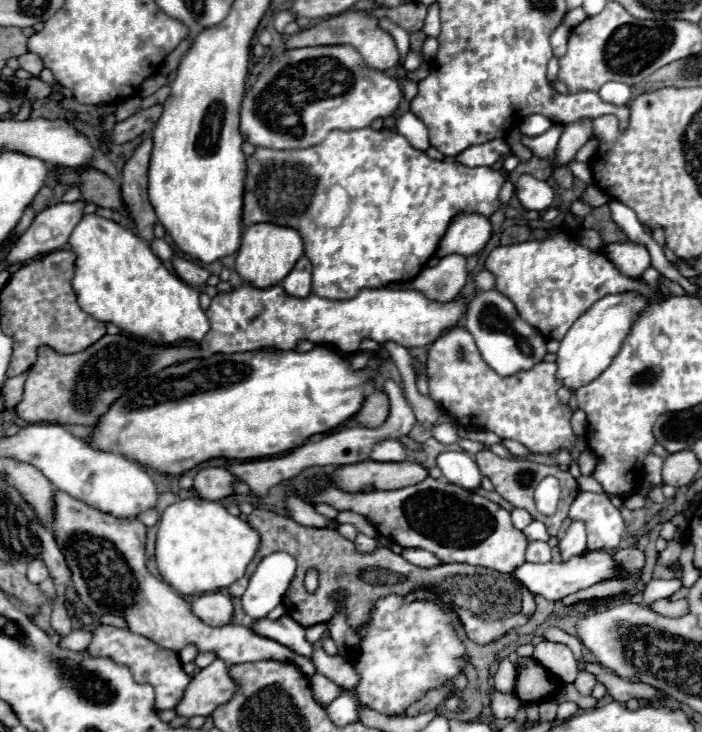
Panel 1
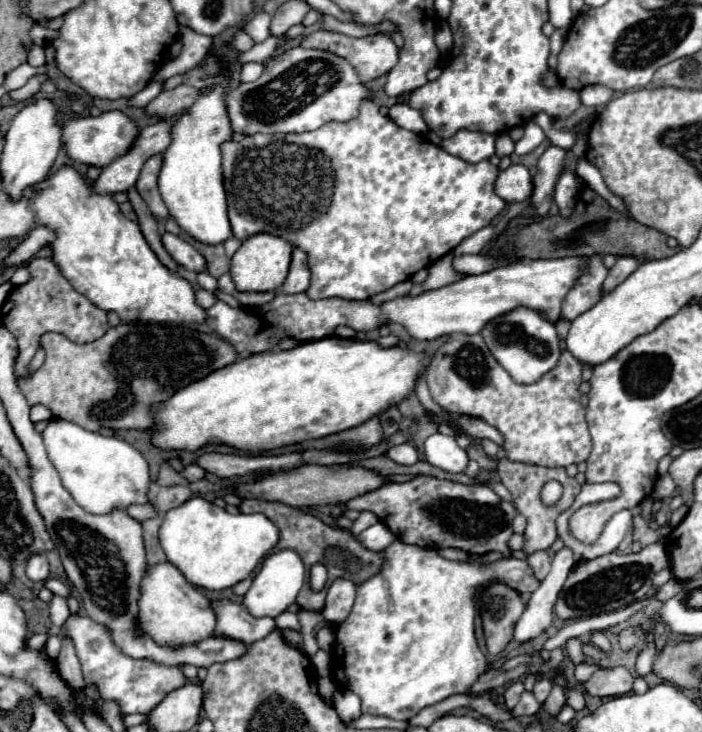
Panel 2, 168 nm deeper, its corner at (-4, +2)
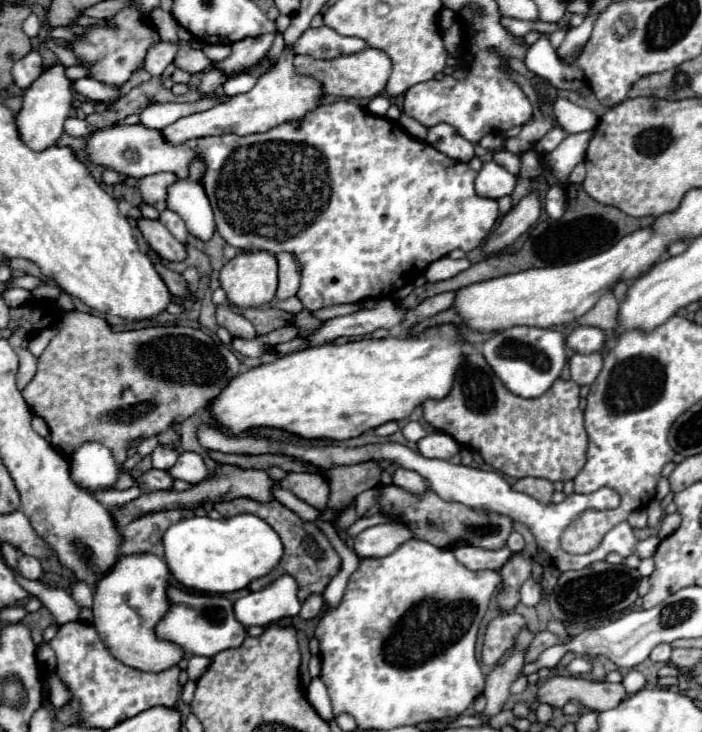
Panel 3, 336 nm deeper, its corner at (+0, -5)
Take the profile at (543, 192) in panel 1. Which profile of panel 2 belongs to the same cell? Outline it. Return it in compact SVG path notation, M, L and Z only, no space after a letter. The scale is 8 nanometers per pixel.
M511 164L505 170L499 170L497 180L495 180L495 192L505 200L505 202L523 202L531 198L533 182L531 174L525 166Z

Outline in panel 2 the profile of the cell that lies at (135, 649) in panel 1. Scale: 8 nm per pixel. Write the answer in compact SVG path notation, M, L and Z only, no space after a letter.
M71 614L61 626L59 636L67 636L73 640L85 682L93 684L103 700L115 700L121 714L145 714L155 708L169 692L187 684L179 666L159 666L151 660L135 660L121 654L111 642L109 630L87 616Z

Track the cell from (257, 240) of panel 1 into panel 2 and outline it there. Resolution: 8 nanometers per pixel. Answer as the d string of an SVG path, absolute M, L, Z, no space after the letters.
M255 234L255 236L247 238L231 258L229 274L233 278L235 288L239 292L273 292L273 290L277 290L287 278L291 254L293 254L293 246L283 238L277 238L271 234Z

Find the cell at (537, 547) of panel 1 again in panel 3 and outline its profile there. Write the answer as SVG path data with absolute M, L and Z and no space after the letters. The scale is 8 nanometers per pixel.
M529 577L529 579L525 581L525 585L521 587L521 603L529 605L529 607L535 607L535 605L541 601L541 595L543 595L541 579Z

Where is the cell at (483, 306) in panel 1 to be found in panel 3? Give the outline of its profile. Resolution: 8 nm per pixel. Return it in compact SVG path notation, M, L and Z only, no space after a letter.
M511 327L497 331L489 337L483 347L483 357L503 381L503 385L519 397L539 397L543 395L553 381L561 375L565 365L565 339L555 329L537 329L537 327Z

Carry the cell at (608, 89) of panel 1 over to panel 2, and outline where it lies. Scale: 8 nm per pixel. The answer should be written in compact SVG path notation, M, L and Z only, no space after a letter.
M583 86L579 90L579 96L581 96L581 102L589 108L595 108L599 104L605 104L613 98L613 90L609 88L603 88L603 86Z

